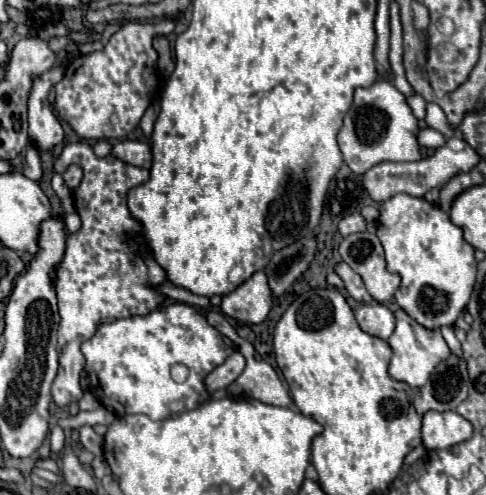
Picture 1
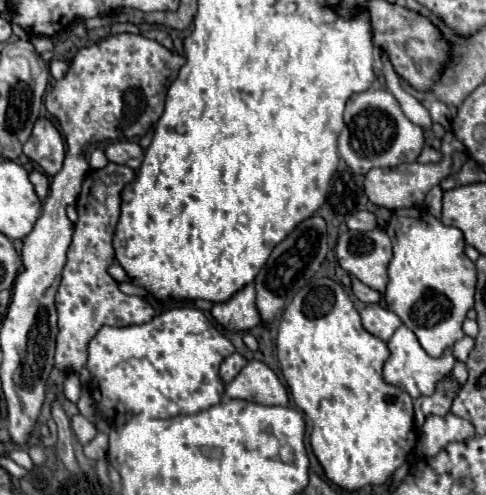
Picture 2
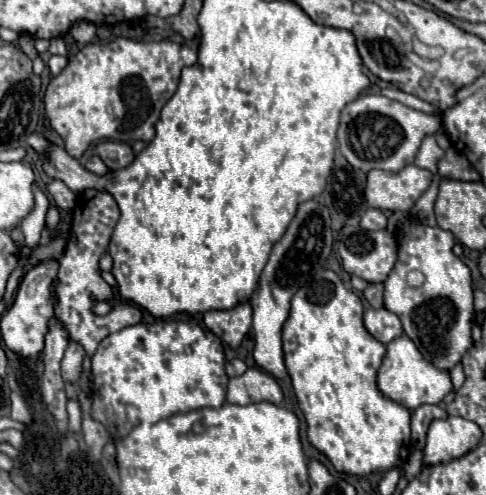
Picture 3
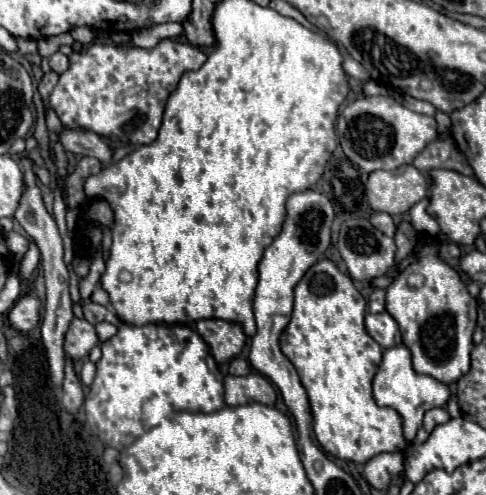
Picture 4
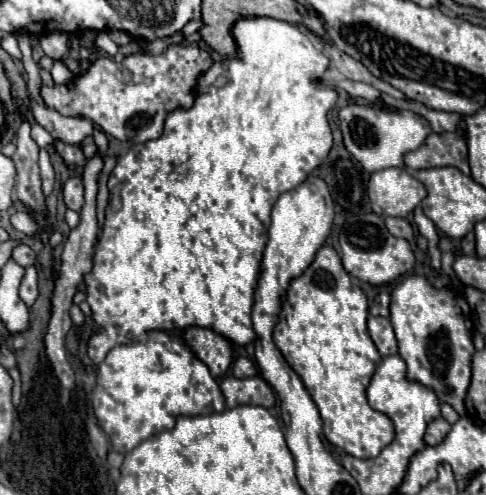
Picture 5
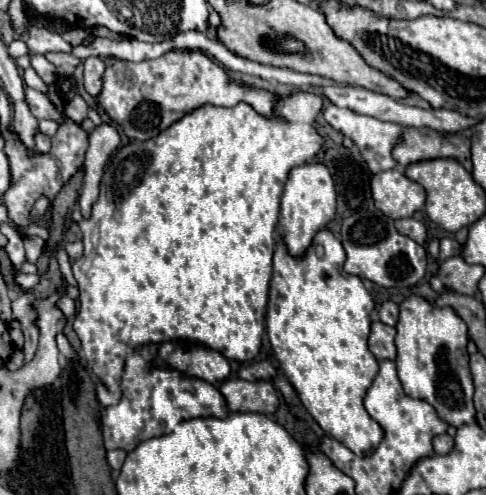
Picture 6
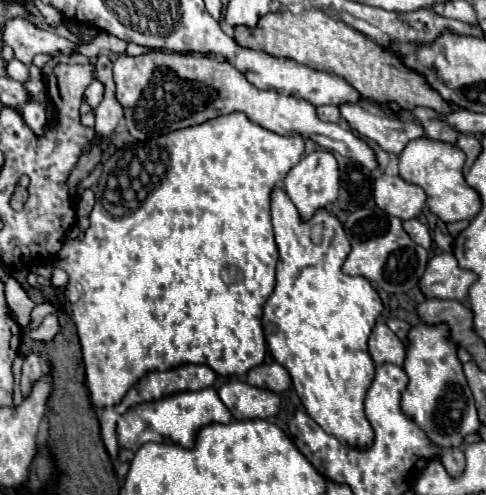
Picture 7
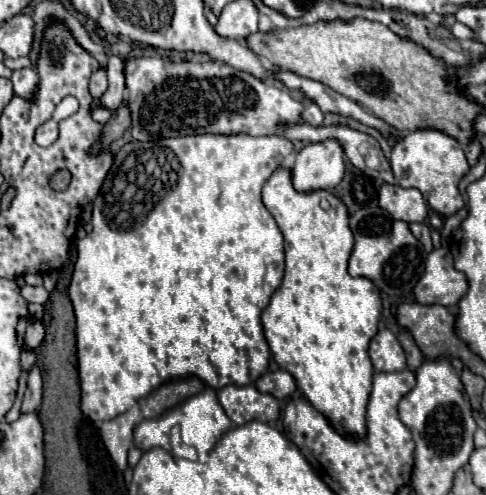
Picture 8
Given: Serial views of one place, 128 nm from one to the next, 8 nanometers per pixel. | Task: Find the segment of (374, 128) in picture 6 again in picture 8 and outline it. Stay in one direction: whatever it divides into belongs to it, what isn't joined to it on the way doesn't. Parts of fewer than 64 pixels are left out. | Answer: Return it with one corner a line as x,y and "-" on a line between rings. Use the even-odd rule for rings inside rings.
314,102
306,104
306,108
304,108
304,122
312,124
312,126
320,126
324,122
324,112

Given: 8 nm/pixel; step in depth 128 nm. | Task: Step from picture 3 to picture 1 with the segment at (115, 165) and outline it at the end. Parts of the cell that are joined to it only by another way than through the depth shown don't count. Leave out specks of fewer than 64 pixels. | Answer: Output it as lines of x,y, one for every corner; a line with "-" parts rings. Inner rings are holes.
138,140
116,142
112,154
116,158
120,158
122,162
132,164
132,166
140,166
140,168
150,168
152,166
152,150
146,142
138,142

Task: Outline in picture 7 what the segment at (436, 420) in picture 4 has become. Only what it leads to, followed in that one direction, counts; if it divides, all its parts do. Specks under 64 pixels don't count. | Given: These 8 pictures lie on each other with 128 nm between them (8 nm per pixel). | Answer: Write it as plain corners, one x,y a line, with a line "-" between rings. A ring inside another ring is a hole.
442,448
440,462
444,464
444,468
452,476
460,476
460,472
464,470
464,452
462,452
462,448

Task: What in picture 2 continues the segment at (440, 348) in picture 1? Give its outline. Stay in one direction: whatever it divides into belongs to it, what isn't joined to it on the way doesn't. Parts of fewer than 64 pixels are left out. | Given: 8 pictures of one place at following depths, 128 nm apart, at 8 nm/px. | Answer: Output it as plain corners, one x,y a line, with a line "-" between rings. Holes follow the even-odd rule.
404,324
392,334
392,338
388,340
388,348
390,348
390,358
384,364
384,380
388,384
404,388
412,398
428,396
428,392
432,392
432,388
436,388
436,380
442,380
444,376
448,376
454,368
454,362
456,362
456,358
452,354
452,348
446,348
442,352
442,358
432,358
420,346
414,332

